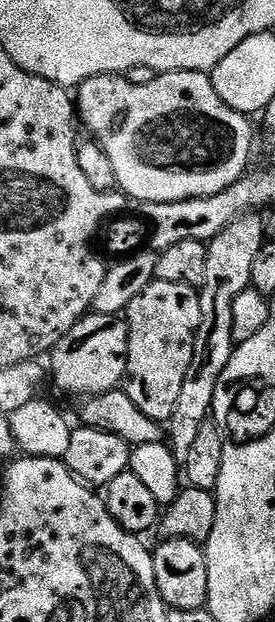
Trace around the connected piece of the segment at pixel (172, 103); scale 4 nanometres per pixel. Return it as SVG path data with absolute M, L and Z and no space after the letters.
M163 72L157 74L153 82L147 85L132 85L121 74L111 76L96 76L90 80L85 80L75 92L75 108L79 113L79 120L85 123L84 131L107 150L107 158L111 158L111 166L115 166L115 178L117 179L120 191L124 192L130 201L141 200L145 204L155 202L179 202L180 200L190 200L191 198L203 198L211 194L219 194L219 190L227 190L236 180L240 180L246 175L250 167L249 155L253 152L253 128L249 125L250 117L244 112L231 110L219 94L215 94L215 86L212 79L203 72Z

